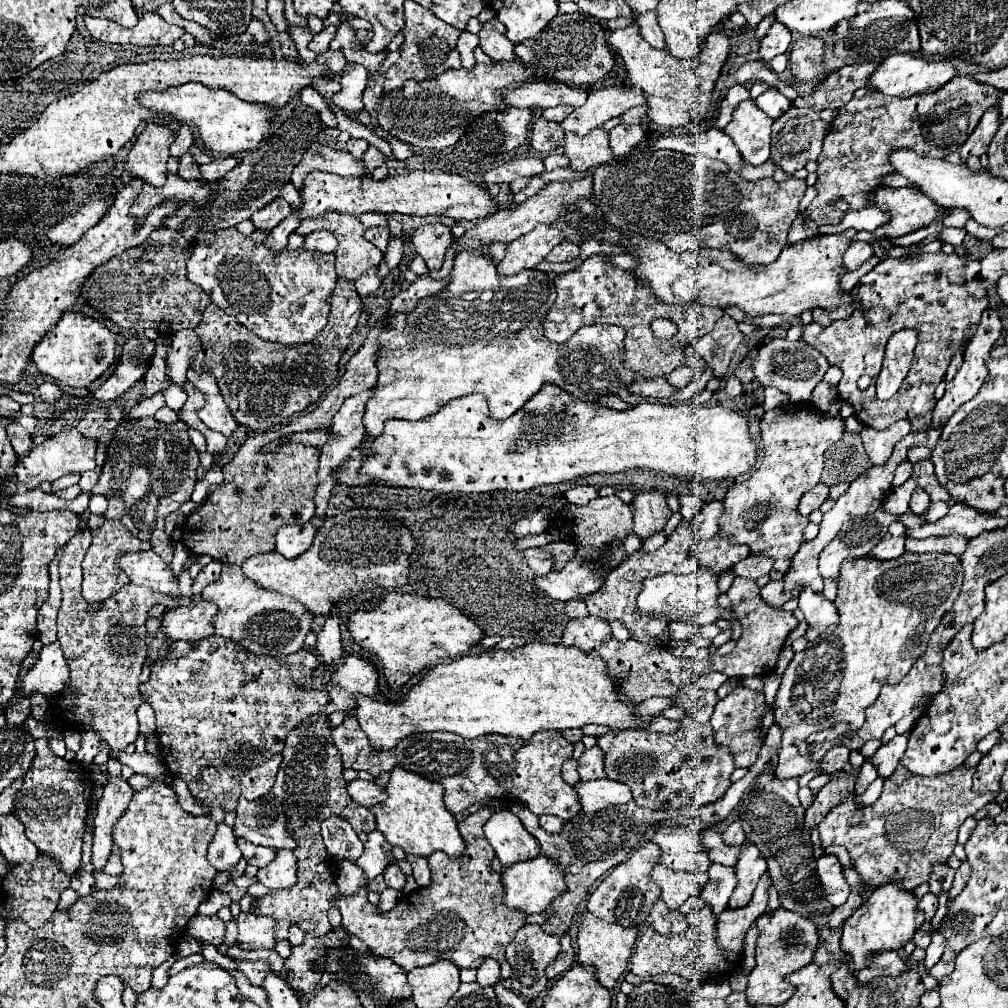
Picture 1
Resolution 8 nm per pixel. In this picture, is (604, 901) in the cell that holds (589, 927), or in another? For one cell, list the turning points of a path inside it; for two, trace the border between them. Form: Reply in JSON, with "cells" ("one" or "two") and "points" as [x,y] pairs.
{"cells":"two","points":[[587,910],[593,913],[595,917],[598,917],[599,919],[606,921],[607,923],[616,923],[622,925],[623,927],[638,928]]}

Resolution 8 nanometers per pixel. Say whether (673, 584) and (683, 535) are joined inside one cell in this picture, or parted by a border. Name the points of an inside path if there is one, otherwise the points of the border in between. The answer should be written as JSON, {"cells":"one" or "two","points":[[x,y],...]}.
{"cells":"two","points":[[646,581],[648,578],[655,578],[657,575],[663,575],[663,573],[668,572],[689,574],[698,569],[699,565],[706,565]]}

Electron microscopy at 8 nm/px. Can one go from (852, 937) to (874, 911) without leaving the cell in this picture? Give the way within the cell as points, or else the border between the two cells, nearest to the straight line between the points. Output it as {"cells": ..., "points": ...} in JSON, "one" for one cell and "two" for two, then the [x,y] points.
{"cells":"one","points":[[864,925]]}

